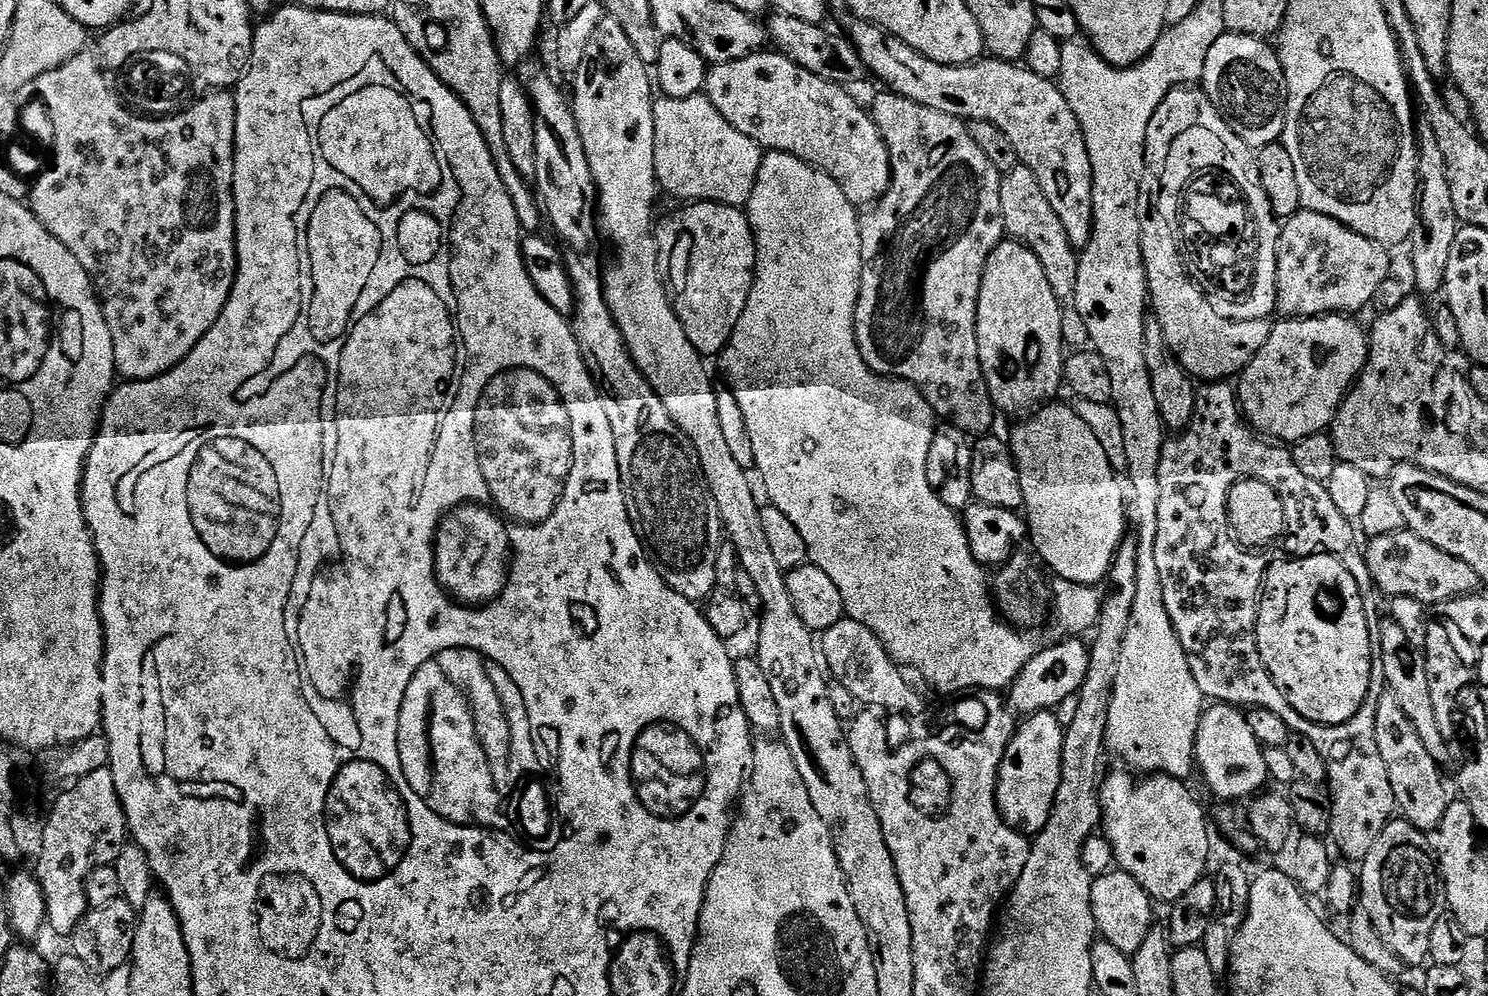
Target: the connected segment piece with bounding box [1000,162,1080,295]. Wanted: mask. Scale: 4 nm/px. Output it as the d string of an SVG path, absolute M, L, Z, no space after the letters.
M1023 162L1017 163L1017 168L1003 173L1000 182L1000 197L1002 198L1000 215L1007 235L1013 236L1011 237L1013 241L1021 240L1022 243L1032 246L1031 253L1038 258L1038 262L1042 262L1042 270L1046 270L1046 278L1055 295L1060 292L1075 293L1080 265L1077 249L1072 247L1070 238L1066 238L1066 230L1058 214L1054 212L1054 206L1046 198L1038 178Z

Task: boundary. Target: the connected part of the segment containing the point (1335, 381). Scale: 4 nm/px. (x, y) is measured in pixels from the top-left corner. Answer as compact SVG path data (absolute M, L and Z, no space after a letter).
M1348 314L1277 319L1266 346L1238 376L1238 399L1247 419L1261 429L1269 428L1273 437L1284 442L1327 429L1348 389L1364 370L1369 343L1365 325L1363 328Z

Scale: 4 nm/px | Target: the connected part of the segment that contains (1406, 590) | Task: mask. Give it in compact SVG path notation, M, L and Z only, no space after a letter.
M1407 526L1396 528L1393 532L1378 533L1369 542L1368 552L1366 548L1366 563L1375 587L1389 588L1404 596L1448 598L1463 593L1469 587L1470 569L1463 560Z

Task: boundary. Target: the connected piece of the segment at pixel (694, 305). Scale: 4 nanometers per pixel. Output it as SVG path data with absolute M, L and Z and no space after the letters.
M696 200L659 221L656 247L666 261L666 284L676 313L692 343L719 345L744 309L756 270L756 234L747 211L720 200Z

